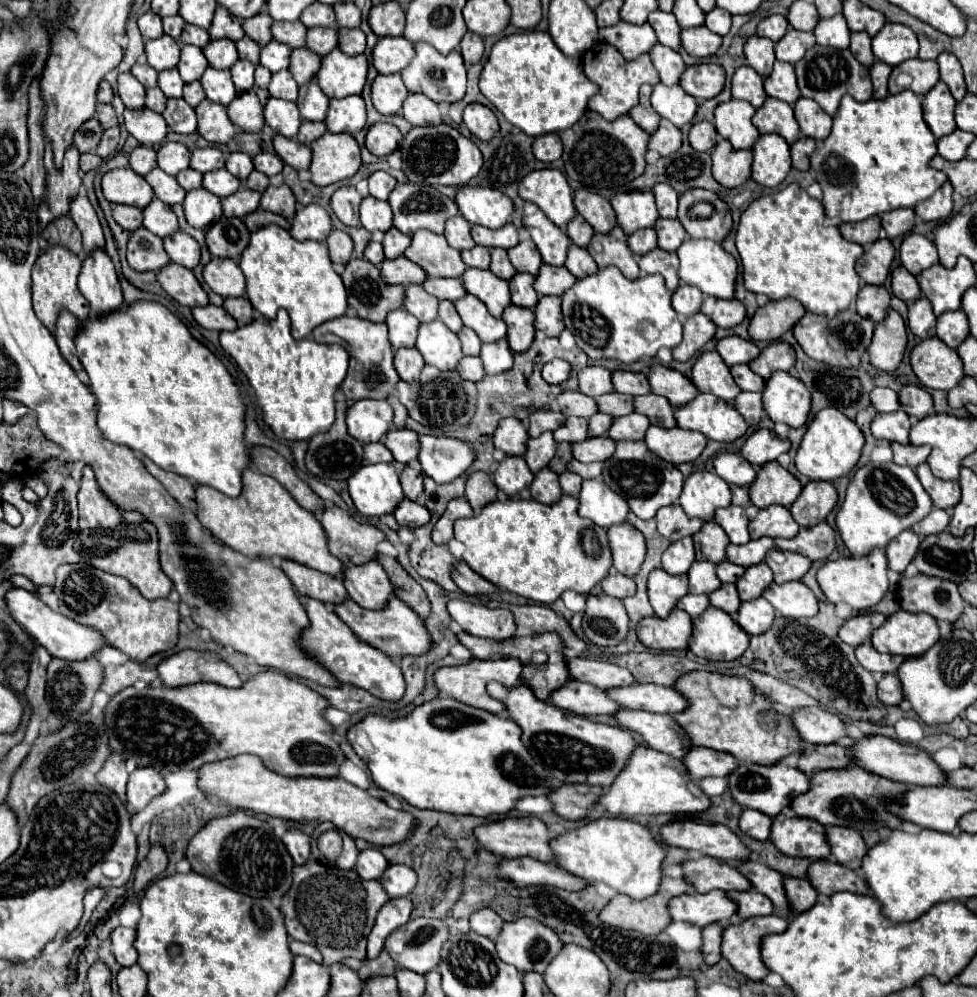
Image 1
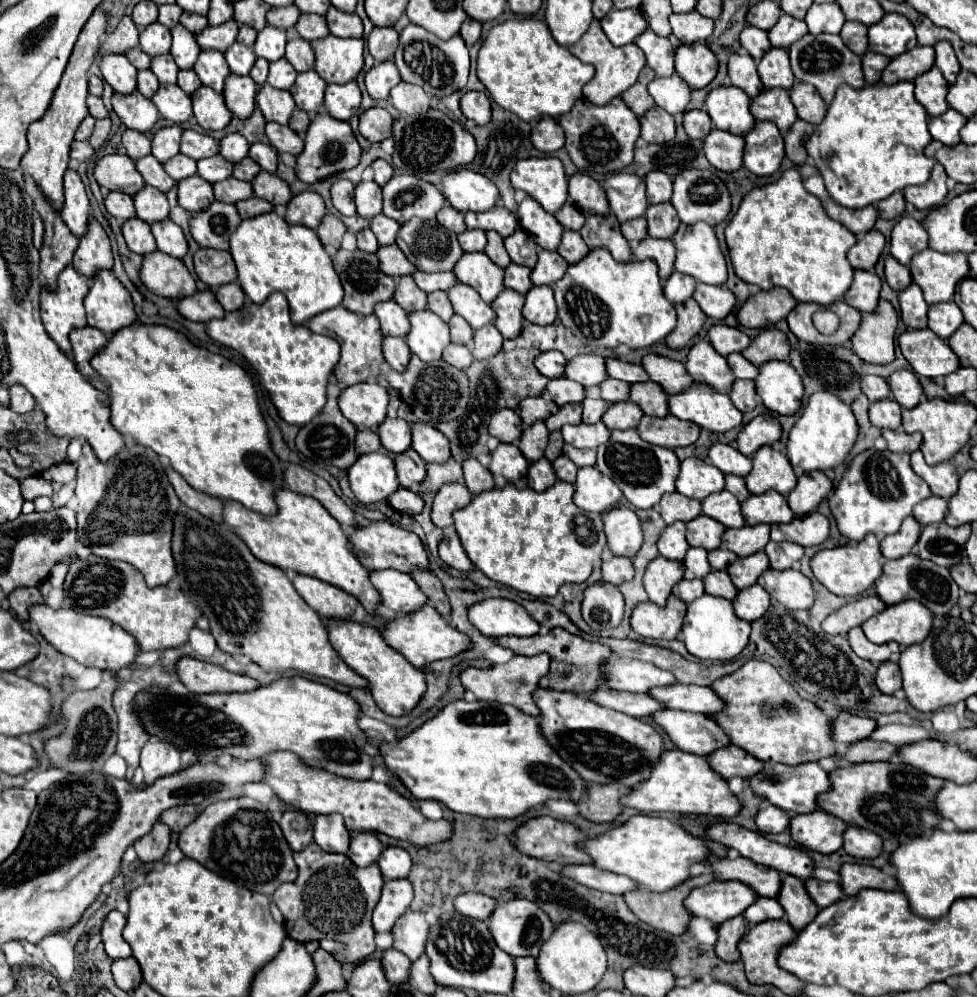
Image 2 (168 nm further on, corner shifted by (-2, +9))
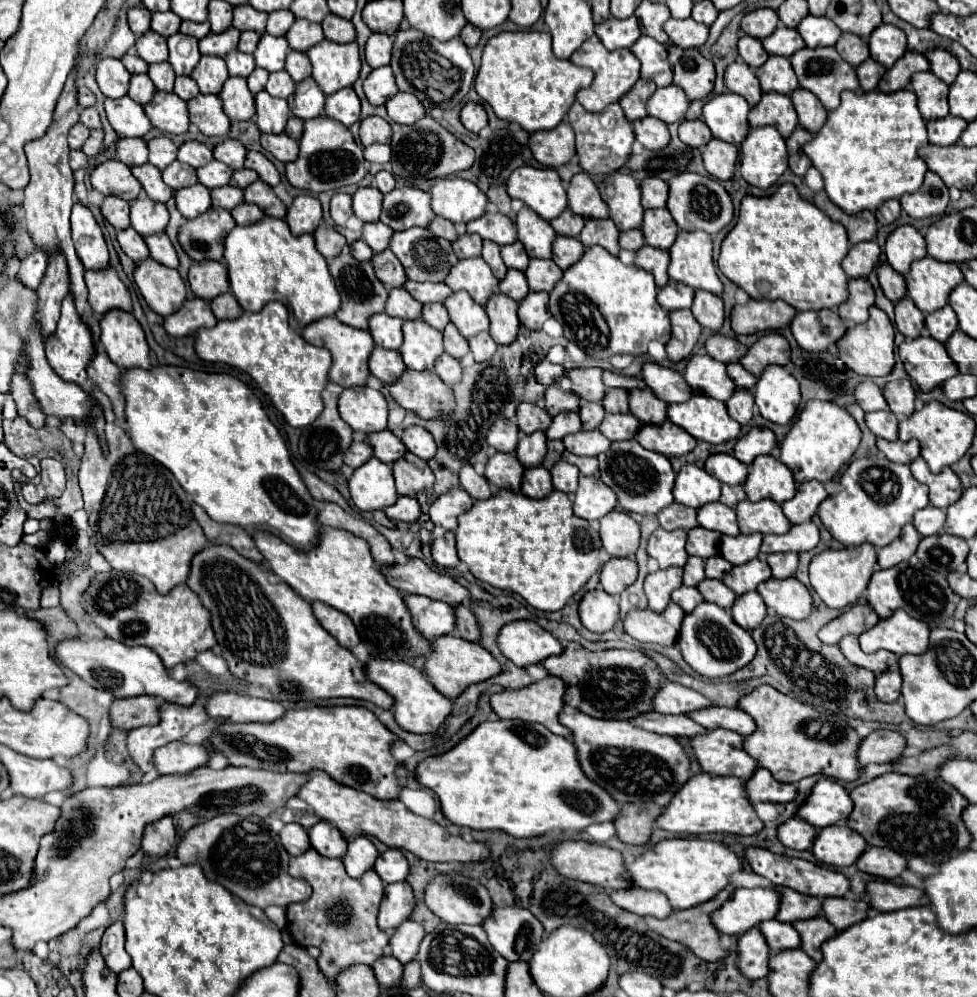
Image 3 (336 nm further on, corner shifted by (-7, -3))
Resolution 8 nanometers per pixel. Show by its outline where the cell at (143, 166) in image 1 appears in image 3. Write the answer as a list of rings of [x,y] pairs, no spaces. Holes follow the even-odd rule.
[[[120,138],[116,142],[116,158],[126,166],[142,166],[148,162],[148,144],[142,138]]]

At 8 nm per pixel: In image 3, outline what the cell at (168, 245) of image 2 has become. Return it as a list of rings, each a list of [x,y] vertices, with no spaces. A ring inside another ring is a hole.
[[[160,232],[160,234],[154,234],[154,236],[146,236],[144,242],[146,242],[148,250],[150,250],[150,256],[156,262],[160,262],[160,264],[164,264],[168,268],[178,268],[180,260],[178,260],[178,254],[176,254],[170,238],[166,236],[166,232]]]

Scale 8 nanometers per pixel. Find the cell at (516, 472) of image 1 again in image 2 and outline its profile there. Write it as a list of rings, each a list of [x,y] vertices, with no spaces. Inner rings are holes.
[[[499,444],[491,454],[491,474],[507,478],[511,484],[521,484],[527,478],[529,462],[515,444]]]

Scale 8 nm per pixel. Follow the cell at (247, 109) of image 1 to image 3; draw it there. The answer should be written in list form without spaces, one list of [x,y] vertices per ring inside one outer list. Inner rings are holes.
[[[228,78],[222,92],[220,92],[220,100],[224,104],[224,112],[230,120],[252,120],[254,112],[256,112],[256,104],[254,104],[254,96],[248,90],[248,82],[246,78]]]

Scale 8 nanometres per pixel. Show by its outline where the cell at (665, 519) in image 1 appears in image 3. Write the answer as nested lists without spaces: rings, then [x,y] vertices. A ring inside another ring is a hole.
[[[674,502],[674,504],[670,504],[668,508],[660,510],[658,520],[660,520],[660,526],[662,526],[664,530],[676,530],[676,528],[690,530],[690,528],[698,526],[696,510],[684,506],[684,504],[678,504],[678,502]]]

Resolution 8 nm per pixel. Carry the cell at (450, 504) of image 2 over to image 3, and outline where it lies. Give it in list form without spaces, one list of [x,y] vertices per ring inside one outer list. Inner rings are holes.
[[[456,488],[454,492],[448,492],[446,496],[440,496],[440,500],[436,500],[430,506],[430,520],[436,526],[442,526],[444,530],[456,530],[456,518],[464,512],[468,512],[472,508],[474,500],[460,488]]]

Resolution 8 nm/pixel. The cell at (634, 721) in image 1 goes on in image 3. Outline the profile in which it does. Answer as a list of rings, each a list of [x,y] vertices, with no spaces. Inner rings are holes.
[[[716,728],[690,736],[690,746],[704,772],[748,778],[756,768],[756,760],[744,752],[742,740],[744,738],[732,730]]]

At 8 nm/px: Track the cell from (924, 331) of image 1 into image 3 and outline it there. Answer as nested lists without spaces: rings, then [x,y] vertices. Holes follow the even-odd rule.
[[[906,296],[896,304],[896,328],[906,336],[906,338],[918,338],[924,334],[924,314],[918,310],[918,306]]]

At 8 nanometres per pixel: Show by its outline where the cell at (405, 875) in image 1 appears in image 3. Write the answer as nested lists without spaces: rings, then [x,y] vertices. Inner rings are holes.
[[[386,850],[384,854],[378,856],[374,870],[378,872],[378,876],[386,882],[404,882],[410,874],[410,866],[408,860],[404,858],[404,854],[400,850]]]

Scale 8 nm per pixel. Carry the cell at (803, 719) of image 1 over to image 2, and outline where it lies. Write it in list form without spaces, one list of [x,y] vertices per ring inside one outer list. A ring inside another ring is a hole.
[[[843,710],[837,718],[833,718],[833,740],[855,744],[857,740],[869,738],[875,728],[877,728],[875,720],[855,716],[855,714]]]

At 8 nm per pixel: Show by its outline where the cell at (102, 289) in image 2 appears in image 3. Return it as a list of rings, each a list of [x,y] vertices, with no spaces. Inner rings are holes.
[[[114,308],[100,318],[100,348],[118,368],[150,368],[148,344],[142,326],[132,312]]]

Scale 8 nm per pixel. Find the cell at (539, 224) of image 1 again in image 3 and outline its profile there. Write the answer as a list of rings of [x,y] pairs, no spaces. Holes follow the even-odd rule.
[[[522,208],[516,218],[518,226],[518,240],[524,244],[530,258],[552,258],[552,244],[556,240],[554,228],[550,228],[550,222],[542,220],[536,212],[530,212],[530,208]]]

